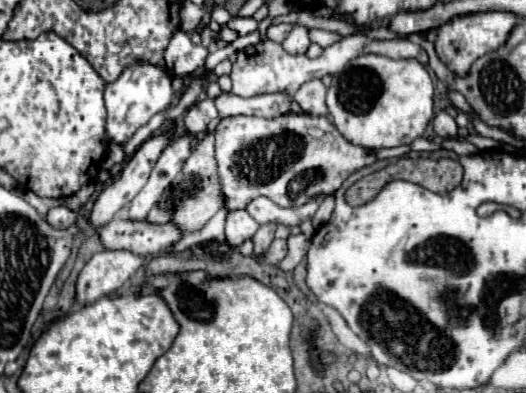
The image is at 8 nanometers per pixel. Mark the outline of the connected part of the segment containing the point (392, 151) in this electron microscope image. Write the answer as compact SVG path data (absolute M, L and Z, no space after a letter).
M402 145L395 148L381 149L379 151L376 151L378 160L384 160L394 157L400 158L406 154L408 154L408 145Z

